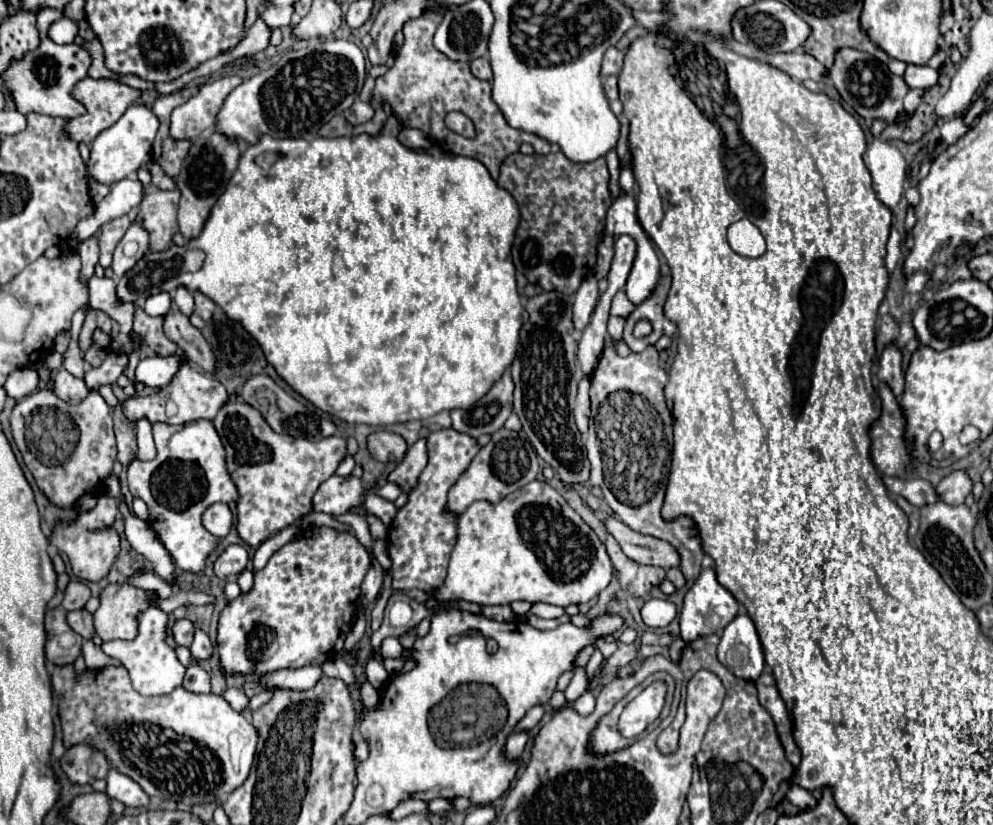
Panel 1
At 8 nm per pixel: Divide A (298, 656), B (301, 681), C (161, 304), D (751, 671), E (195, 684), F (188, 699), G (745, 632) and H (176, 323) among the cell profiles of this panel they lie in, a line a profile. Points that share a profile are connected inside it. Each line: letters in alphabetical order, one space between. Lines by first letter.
A
B
C
D G
E
F
H

